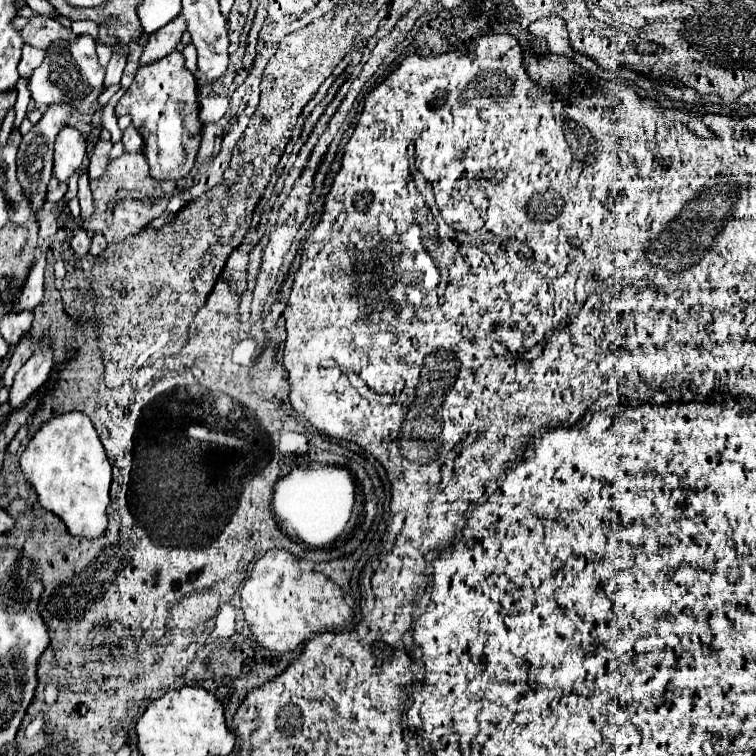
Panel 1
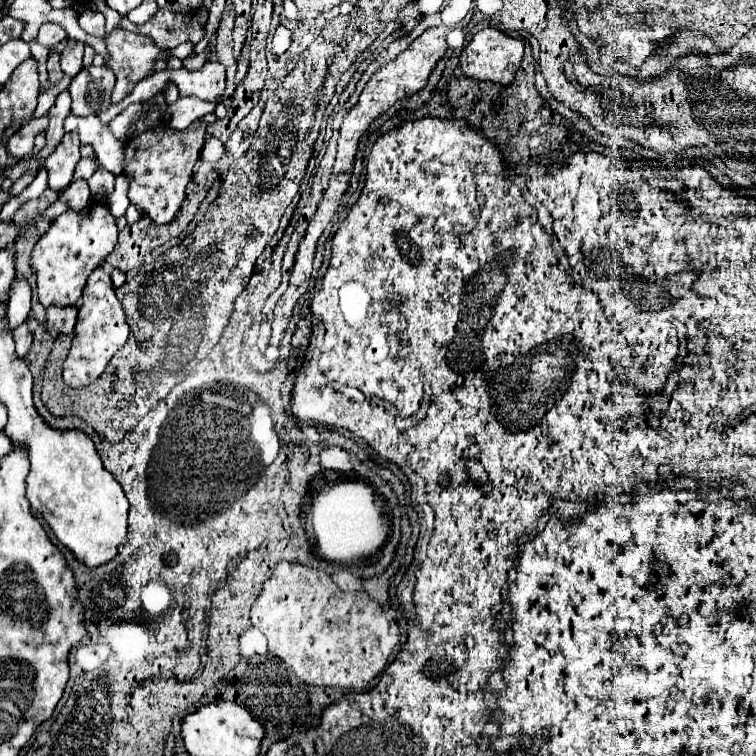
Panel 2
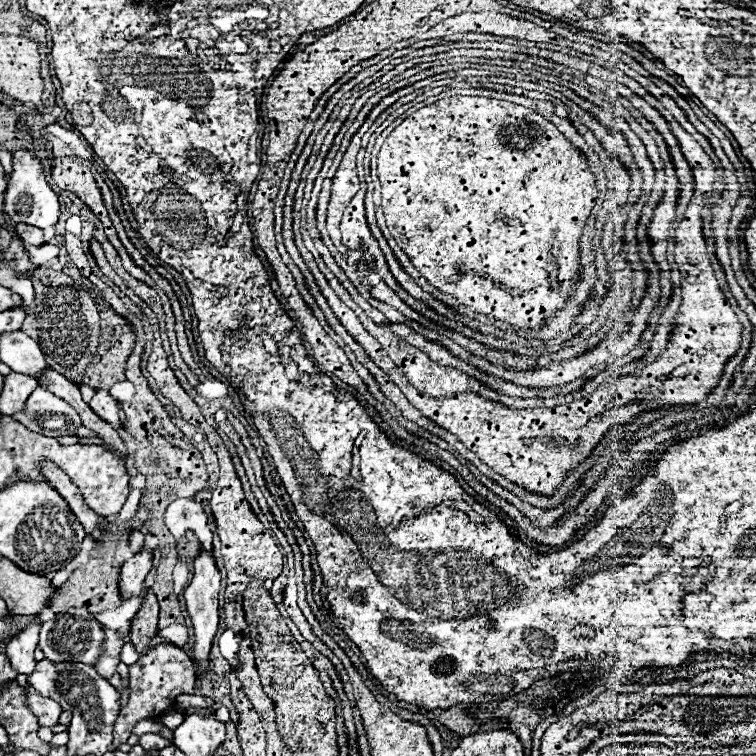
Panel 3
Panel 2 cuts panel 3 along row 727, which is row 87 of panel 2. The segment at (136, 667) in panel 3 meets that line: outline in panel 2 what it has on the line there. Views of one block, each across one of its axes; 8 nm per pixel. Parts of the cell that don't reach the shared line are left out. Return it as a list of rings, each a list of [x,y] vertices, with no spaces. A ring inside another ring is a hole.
[[[116,28],[106,38],[106,46],[112,54],[110,68],[116,74],[112,104],[118,104],[142,78],[154,72],[154,62],[162,50],[156,42],[152,42],[152,38],[128,32],[124,28]]]

